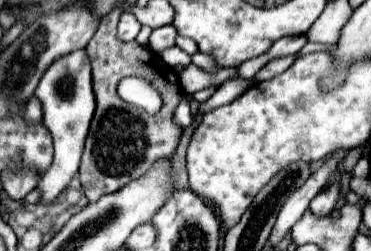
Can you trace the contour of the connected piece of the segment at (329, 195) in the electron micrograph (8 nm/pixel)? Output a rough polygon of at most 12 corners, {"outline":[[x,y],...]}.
{"outline":[[338,183],[310,201],[316,217],[330,215],[336,207]]}

